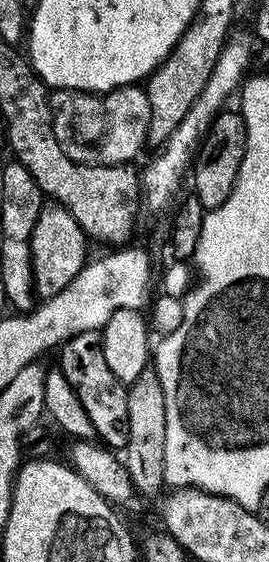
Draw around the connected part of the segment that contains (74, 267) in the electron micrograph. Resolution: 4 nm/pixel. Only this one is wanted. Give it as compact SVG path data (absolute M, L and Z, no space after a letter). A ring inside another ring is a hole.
M55 202L45 203L44 209L38 214L38 222L34 222L34 234L30 234L30 254L34 270L34 289L41 301L50 299L54 294L62 294L74 278L84 269L90 259L88 253L90 238L78 226L78 218L70 214L68 208Z

